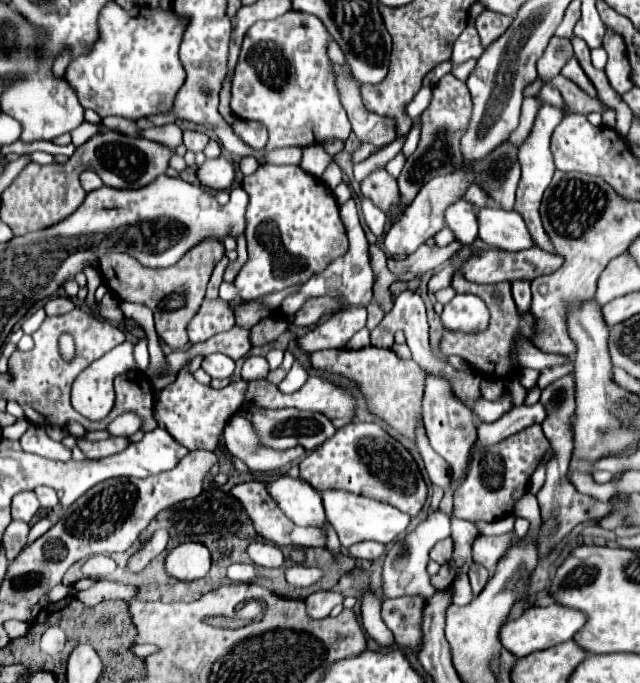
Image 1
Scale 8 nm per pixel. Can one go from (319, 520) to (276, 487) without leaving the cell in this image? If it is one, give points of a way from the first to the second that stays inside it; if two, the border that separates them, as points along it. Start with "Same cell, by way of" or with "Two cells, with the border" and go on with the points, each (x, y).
Same cell, by way of (298, 504)

